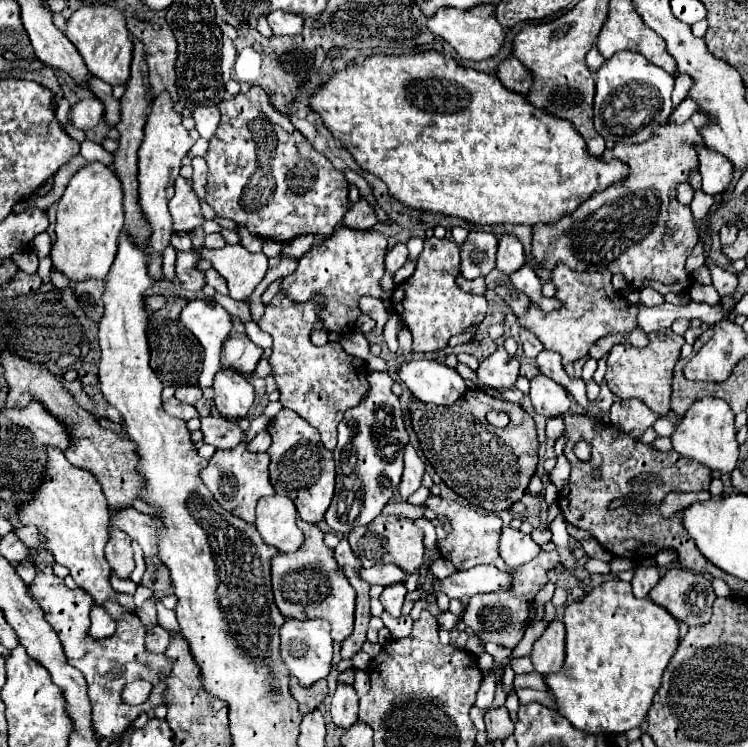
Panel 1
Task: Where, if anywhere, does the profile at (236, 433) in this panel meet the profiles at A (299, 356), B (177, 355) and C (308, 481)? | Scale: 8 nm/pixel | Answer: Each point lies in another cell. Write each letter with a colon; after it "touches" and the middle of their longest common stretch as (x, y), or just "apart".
A: apart
B: apart
C: apart

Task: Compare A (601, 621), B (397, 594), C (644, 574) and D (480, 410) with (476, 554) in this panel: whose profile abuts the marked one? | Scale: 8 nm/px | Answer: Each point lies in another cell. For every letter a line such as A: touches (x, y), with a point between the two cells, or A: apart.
A: apart
B: apart
C: apart
D: touches (469, 504)

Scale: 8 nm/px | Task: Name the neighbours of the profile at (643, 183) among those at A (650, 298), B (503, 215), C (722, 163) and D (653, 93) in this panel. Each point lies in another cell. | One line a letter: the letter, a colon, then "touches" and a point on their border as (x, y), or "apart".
A: touches (652, 289)
B: touches (593, 193)
C: touches (697, 155)
D: touches (641, 141)

